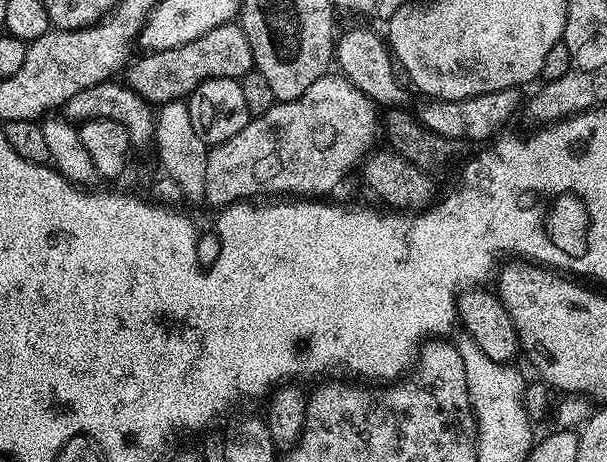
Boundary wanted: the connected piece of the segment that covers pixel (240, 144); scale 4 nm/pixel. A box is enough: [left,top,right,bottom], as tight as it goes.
[205,74,378,206]

